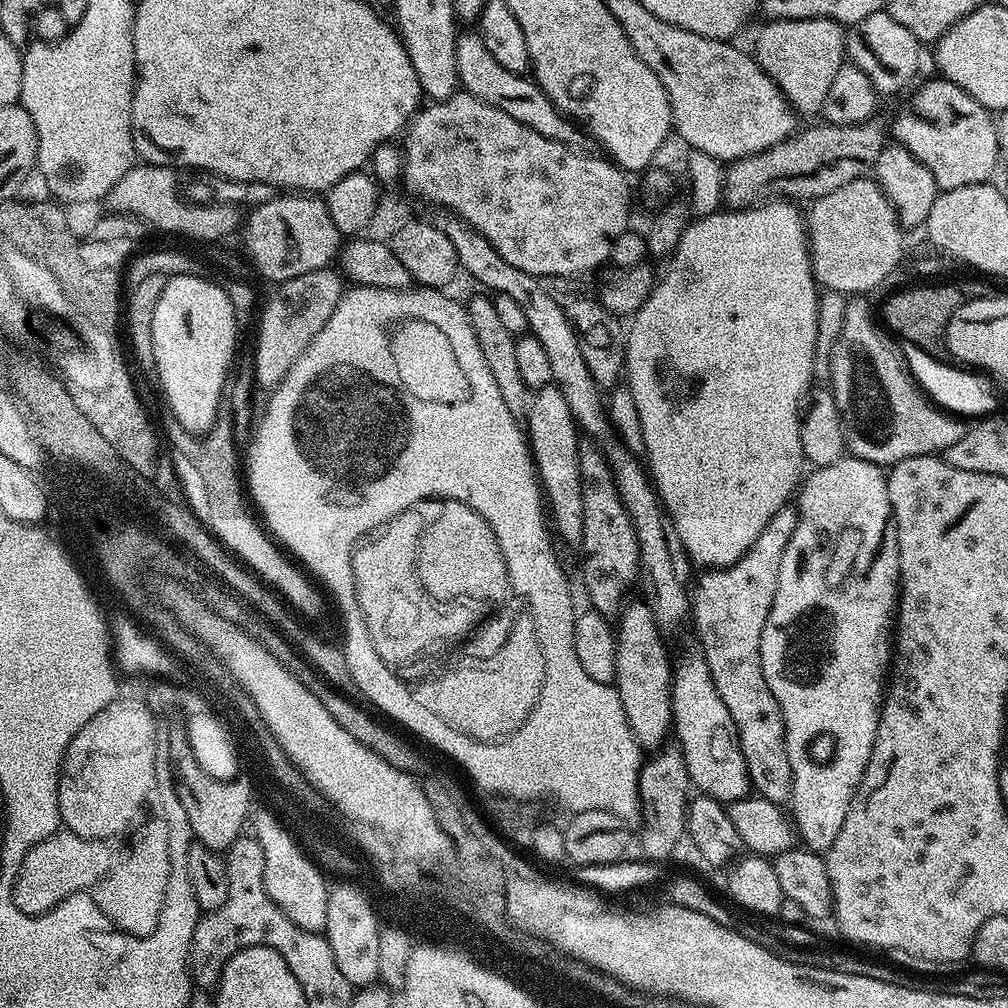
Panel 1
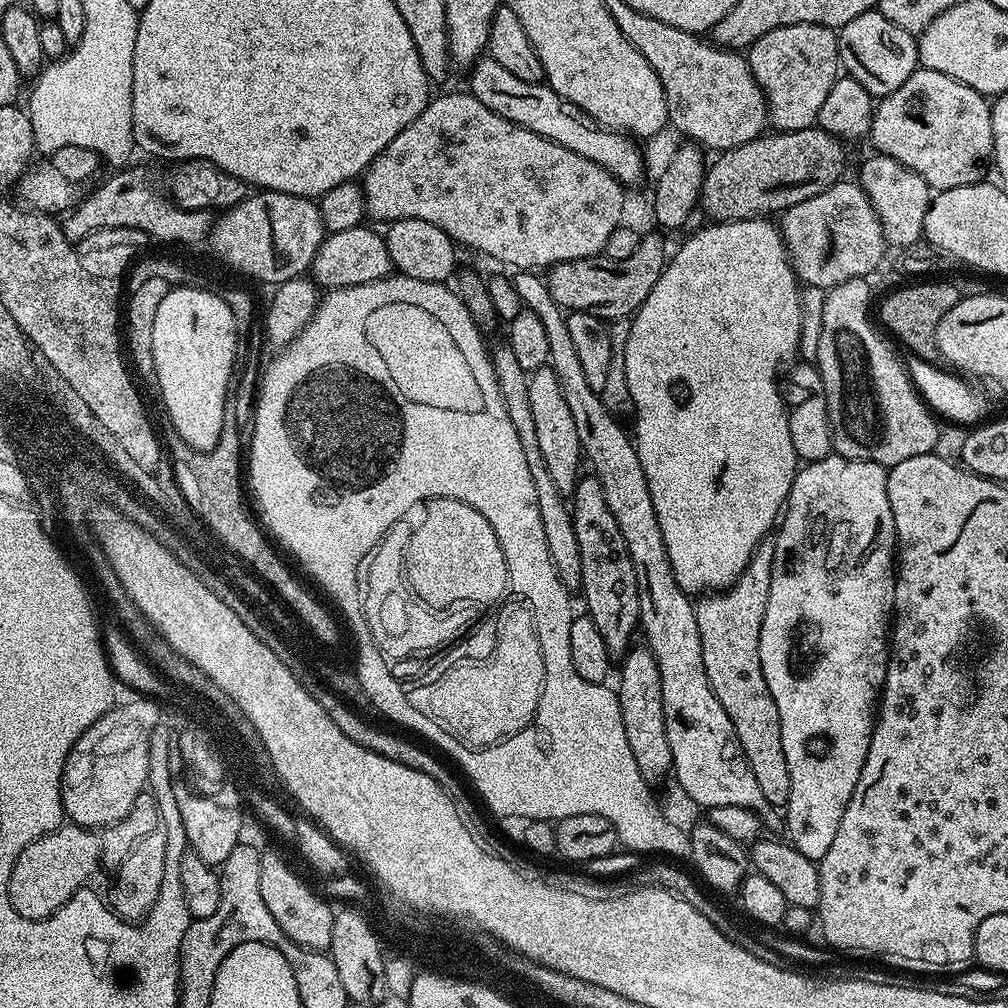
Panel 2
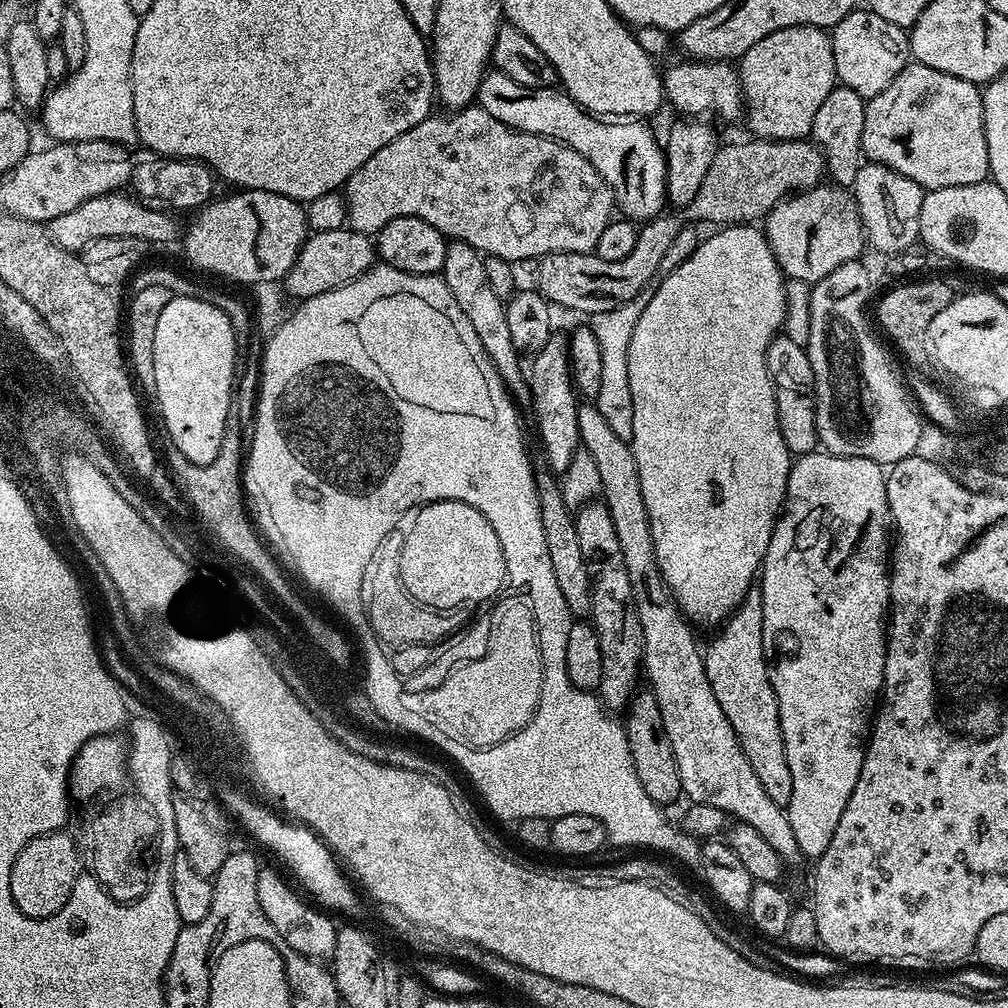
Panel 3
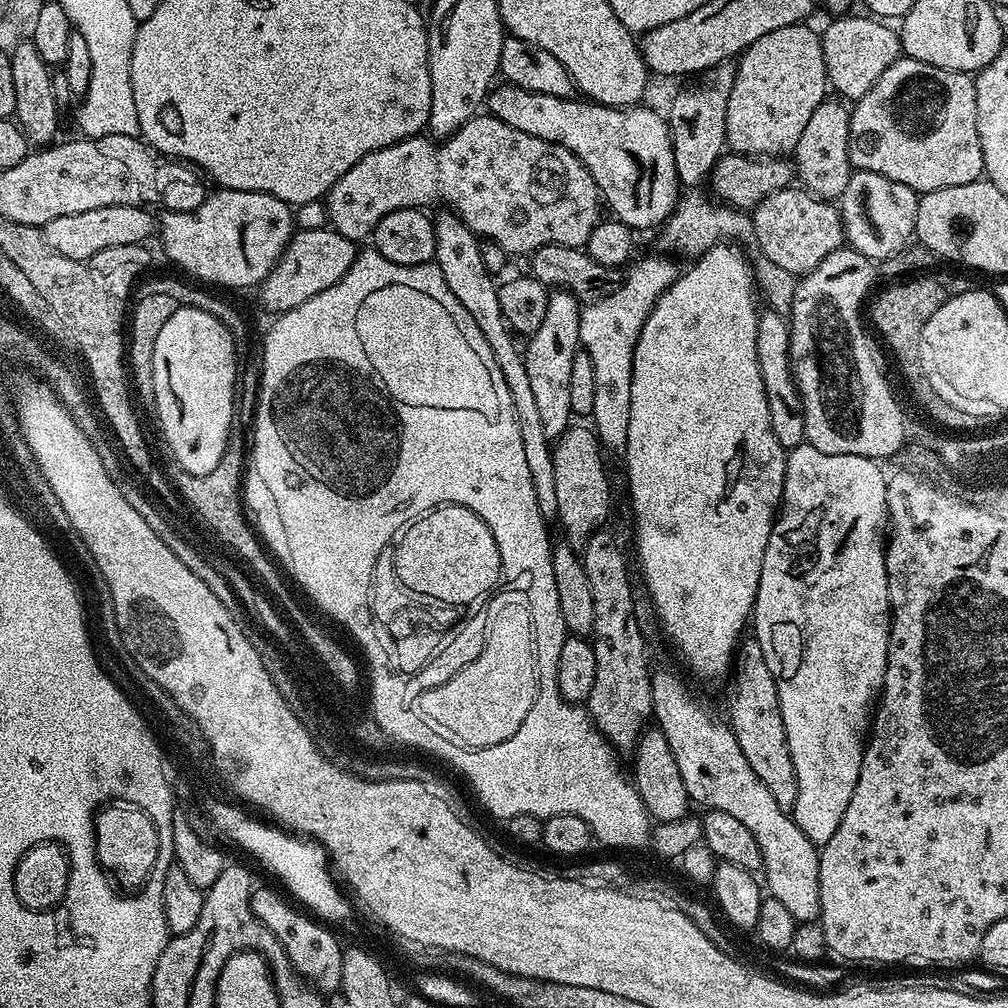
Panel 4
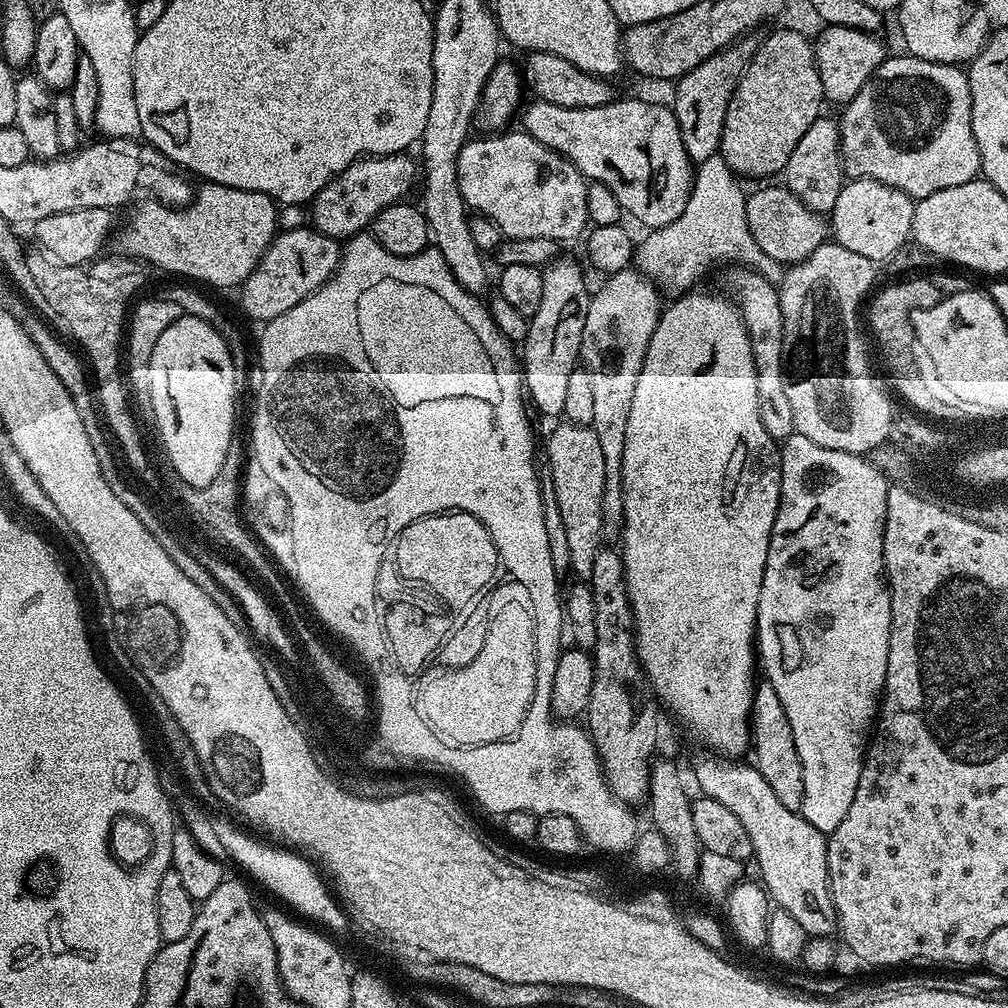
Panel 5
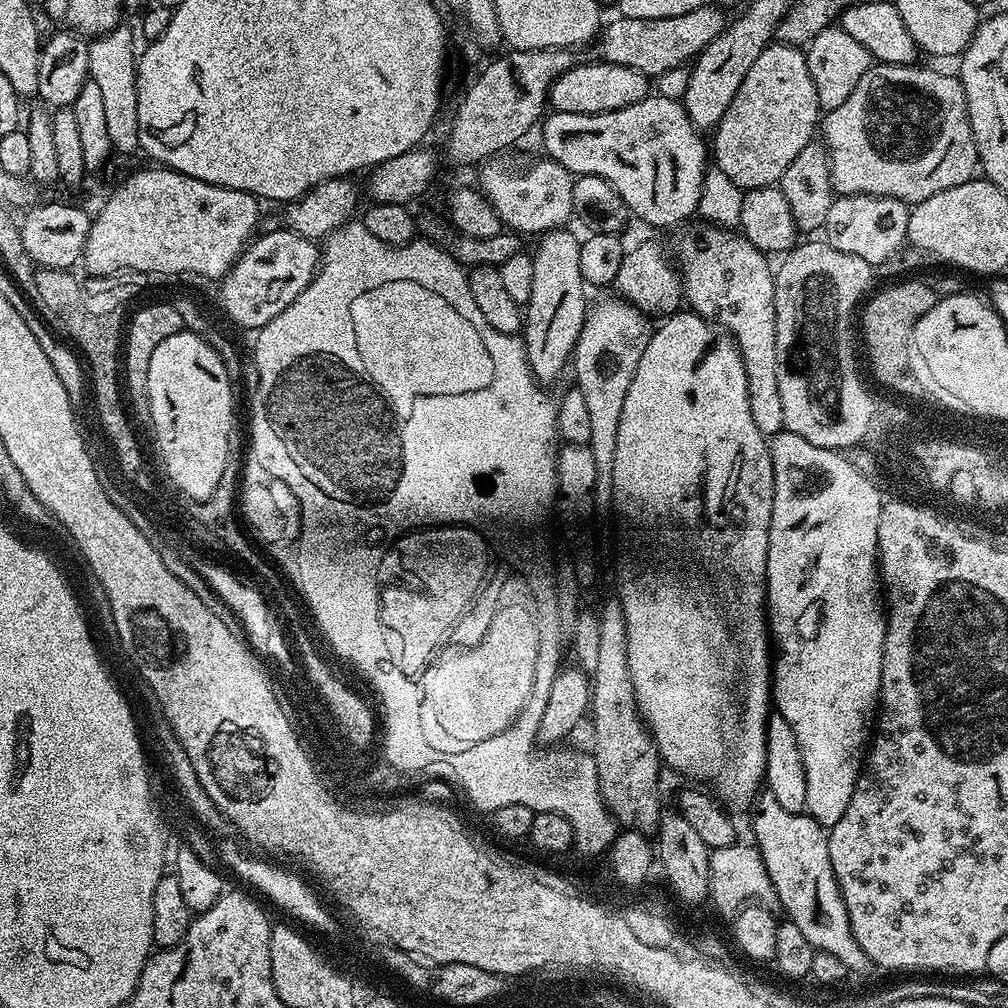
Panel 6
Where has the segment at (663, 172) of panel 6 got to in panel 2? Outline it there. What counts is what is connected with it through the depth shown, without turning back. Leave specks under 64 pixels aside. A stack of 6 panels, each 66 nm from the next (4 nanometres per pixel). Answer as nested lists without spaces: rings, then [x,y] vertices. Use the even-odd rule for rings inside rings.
[[[481,58],[471,65],[472,88],[470,94],[482,102],[494,114],[546,138],[550,142],[558,142],[558,146],[566,146],[566,150],[574,150],[574,154],[582,154],[588,160],[593,160],[598,166],[605,168],[615,180],[625,186],[636,184],[644,176],[644,156],[633,137],[623,132],[605,130],[593,126],[587,119],[573,114],[566,109],[565,101],[547,83],[522,82],[510,70],[504,69],[491,58]]]

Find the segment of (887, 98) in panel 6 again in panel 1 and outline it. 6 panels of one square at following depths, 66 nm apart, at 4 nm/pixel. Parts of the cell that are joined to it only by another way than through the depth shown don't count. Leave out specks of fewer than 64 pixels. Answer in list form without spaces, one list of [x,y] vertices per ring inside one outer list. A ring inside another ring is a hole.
[[[943,78],[928,80],[912,96],[912,105],[890,124],[890,136],[934,174],[937,189],[986,184],[1000,159],[1000,133],[993,113],[966,90]]]

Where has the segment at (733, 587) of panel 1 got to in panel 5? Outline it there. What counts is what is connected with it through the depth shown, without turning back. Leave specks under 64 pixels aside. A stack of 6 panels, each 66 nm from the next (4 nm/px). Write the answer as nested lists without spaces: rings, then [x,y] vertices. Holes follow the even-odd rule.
[[[767,682],[756,685],[756,693],[752,696],[752,743],[750,756],[754,767],[760,771],[762,778],[774,790],[774,795],[786,806],[786,810],[799,812],[804,797],[802,786],[802,762],[798,758],[798,746],[794,746],[794,730],[790,730],[790,718],[786,718],[786,710],[782,710],[782,702],[778,702],[778,694],[774,694],[774,686]]]

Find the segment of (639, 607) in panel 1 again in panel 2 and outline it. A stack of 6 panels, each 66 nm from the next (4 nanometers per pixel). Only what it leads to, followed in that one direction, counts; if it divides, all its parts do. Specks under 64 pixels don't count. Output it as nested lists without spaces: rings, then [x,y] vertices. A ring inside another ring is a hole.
[[[633,646],[624,653],[620,666],[620,709],[622,710],[622,726],[626,726],[626,738],[630,742],[630,750],[634,750],[634,762],[638,762],[638,770],[649,785],[656,783],[672,772],[672,755],[670,754],[670,738],[666,738],[666,714],[662,710],[662,678],[658,674],[658,662],[654,654],[646,646]]]

